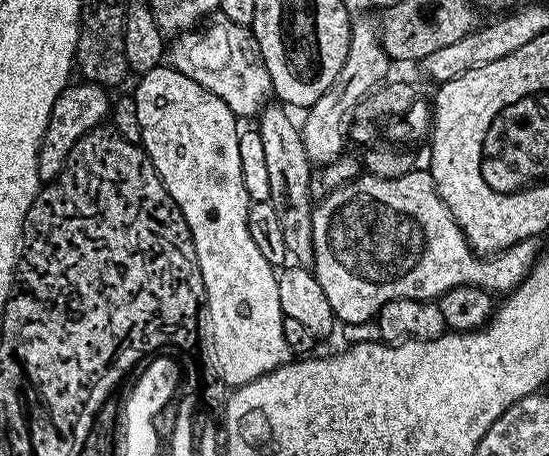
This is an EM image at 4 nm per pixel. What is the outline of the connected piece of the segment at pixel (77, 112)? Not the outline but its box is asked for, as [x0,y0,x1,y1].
[38,80,112,184]

